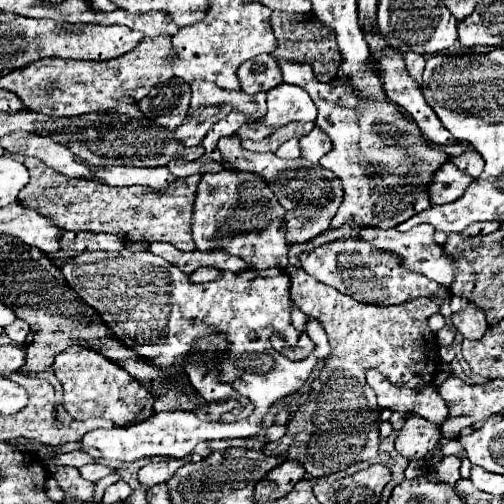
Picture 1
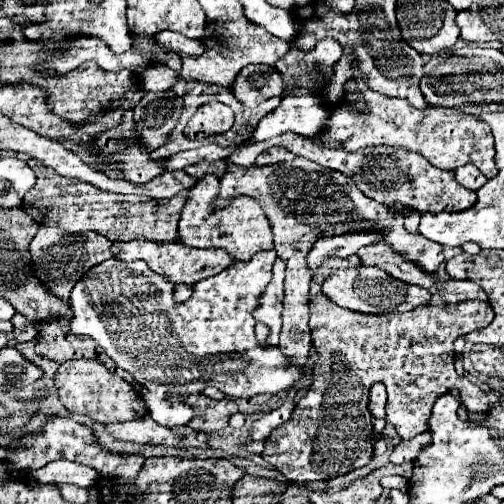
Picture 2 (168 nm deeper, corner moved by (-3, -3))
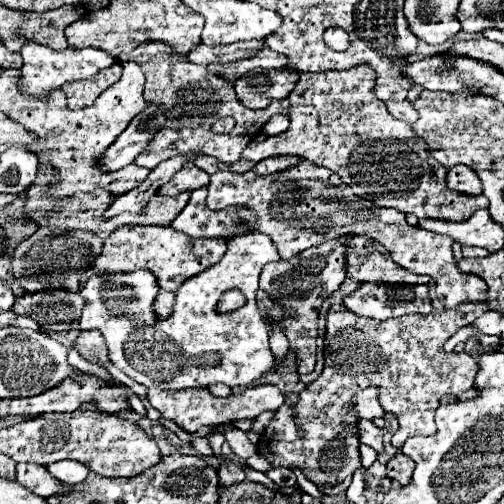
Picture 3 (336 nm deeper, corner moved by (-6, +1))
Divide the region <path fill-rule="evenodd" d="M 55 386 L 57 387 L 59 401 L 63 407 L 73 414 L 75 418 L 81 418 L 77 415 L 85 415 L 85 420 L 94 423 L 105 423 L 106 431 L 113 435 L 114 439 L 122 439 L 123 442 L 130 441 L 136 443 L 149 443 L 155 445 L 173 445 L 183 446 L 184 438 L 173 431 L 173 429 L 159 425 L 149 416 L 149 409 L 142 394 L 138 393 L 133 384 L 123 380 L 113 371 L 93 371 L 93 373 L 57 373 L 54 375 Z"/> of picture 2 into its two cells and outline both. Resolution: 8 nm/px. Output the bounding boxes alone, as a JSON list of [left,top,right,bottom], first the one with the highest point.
[[54,371,149,424],[106,416,184,446]]

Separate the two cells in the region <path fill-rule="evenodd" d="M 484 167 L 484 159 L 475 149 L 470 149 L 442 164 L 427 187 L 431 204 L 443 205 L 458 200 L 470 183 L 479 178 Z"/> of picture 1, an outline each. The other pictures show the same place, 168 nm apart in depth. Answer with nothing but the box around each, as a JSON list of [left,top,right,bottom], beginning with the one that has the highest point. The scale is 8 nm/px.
[[451,149,485,178],[427,160,475,205]]

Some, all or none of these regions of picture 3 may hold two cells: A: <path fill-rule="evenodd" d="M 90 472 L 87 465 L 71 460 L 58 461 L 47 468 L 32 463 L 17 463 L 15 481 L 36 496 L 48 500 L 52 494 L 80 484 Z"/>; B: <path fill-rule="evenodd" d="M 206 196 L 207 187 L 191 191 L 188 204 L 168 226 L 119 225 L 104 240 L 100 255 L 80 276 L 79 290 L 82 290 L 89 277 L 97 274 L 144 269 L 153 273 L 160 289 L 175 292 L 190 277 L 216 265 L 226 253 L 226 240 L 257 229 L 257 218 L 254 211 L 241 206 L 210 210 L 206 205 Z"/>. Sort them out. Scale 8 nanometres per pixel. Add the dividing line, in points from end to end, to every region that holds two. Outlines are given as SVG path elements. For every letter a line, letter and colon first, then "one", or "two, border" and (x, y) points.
A: two, border (47, 468), (53, 476), (70, 486)
B: two, border (171, 225), (176, 231), (184, 232), (190, 236), (221, 236), (225, 240)

